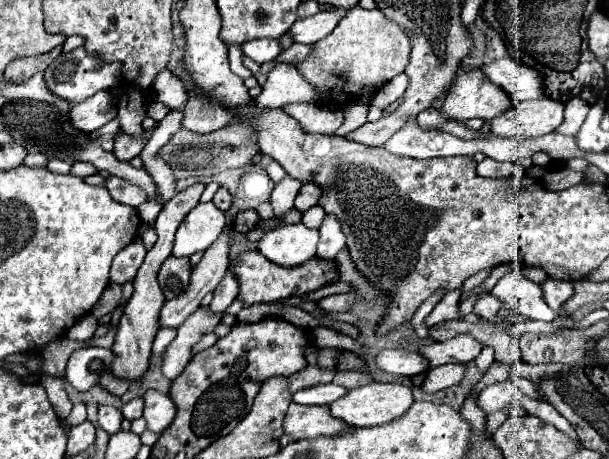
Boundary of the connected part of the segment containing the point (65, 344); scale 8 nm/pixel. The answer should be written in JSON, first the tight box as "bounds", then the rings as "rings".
{"bounds":[42,338,84,378],"rings":[[[62,338],[62,340],[56,340],[56,342],[48,344],[42,350],[42,358],[44,358],[42,372],[50,374],[50,376],[56,376],[56,378],[64,378],[66,362],[68,362],[70,354],[80,346],[84,346],[84,342],[74,342],[74,340],[68,340],[68,338]]]}

